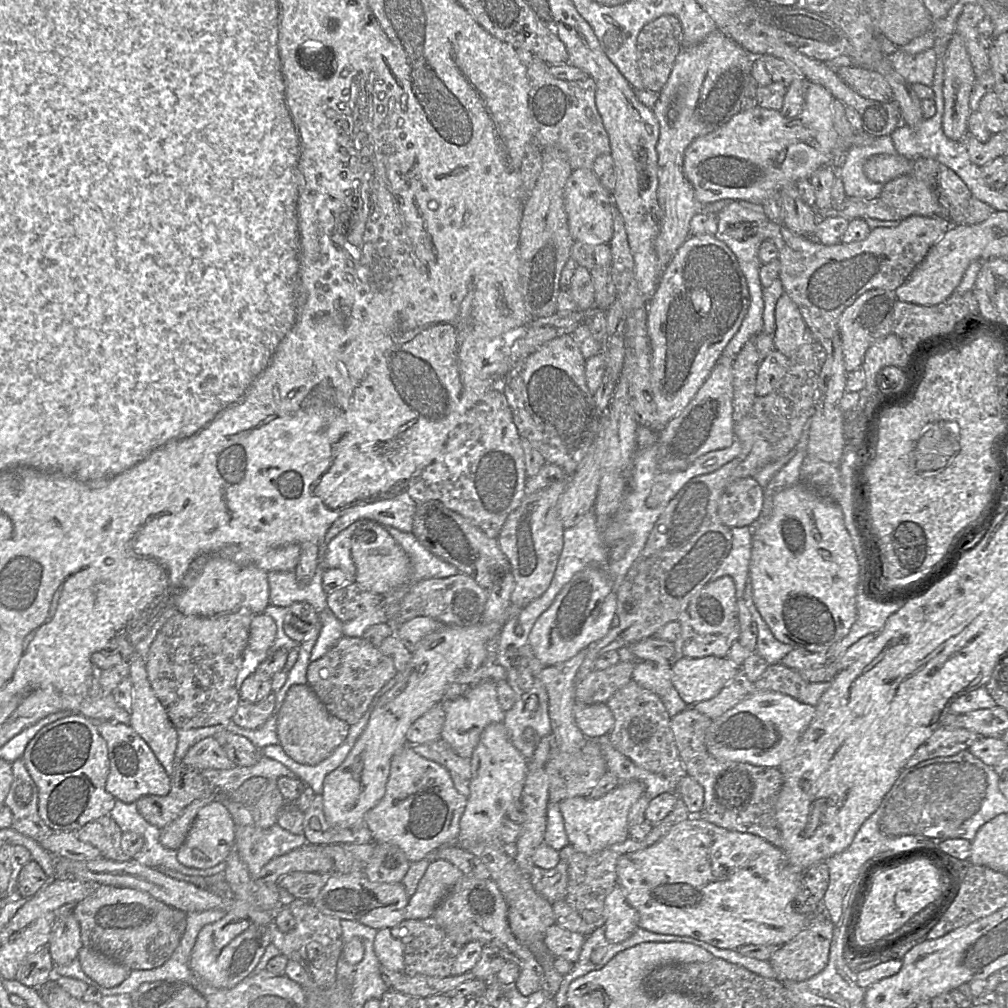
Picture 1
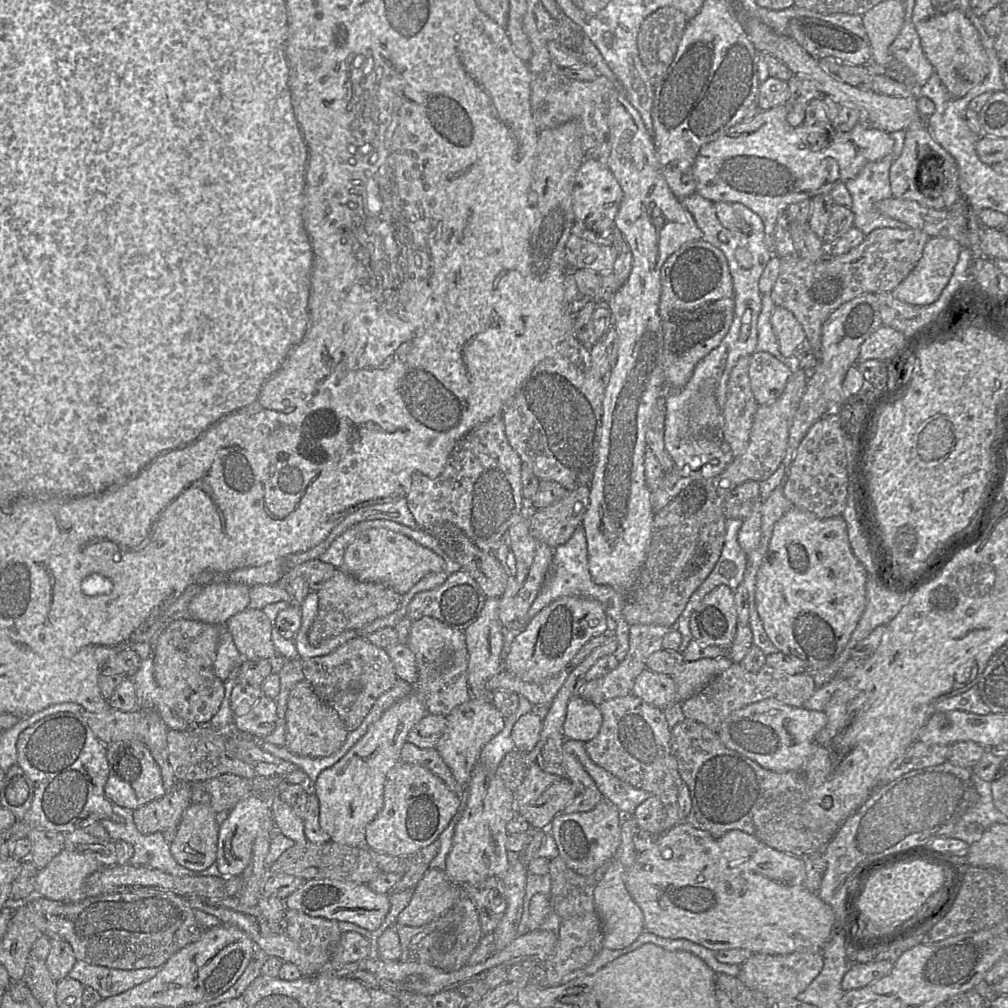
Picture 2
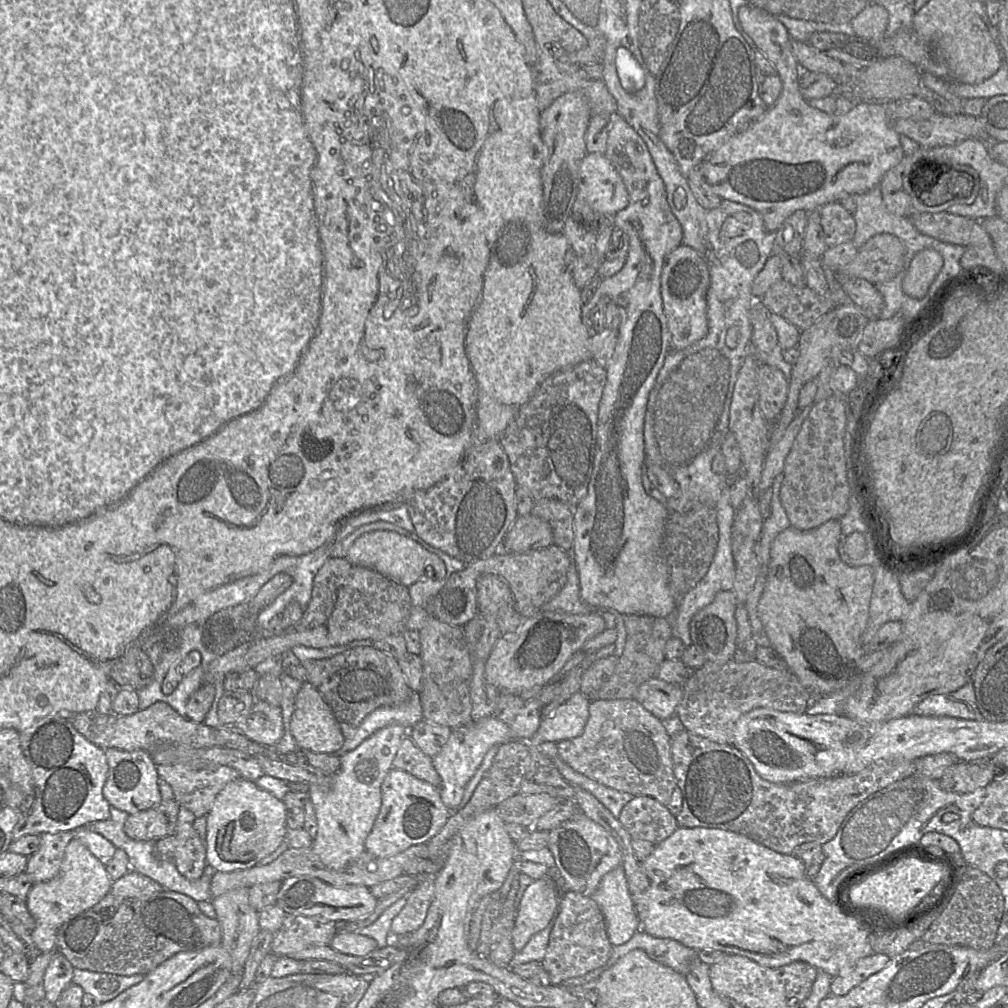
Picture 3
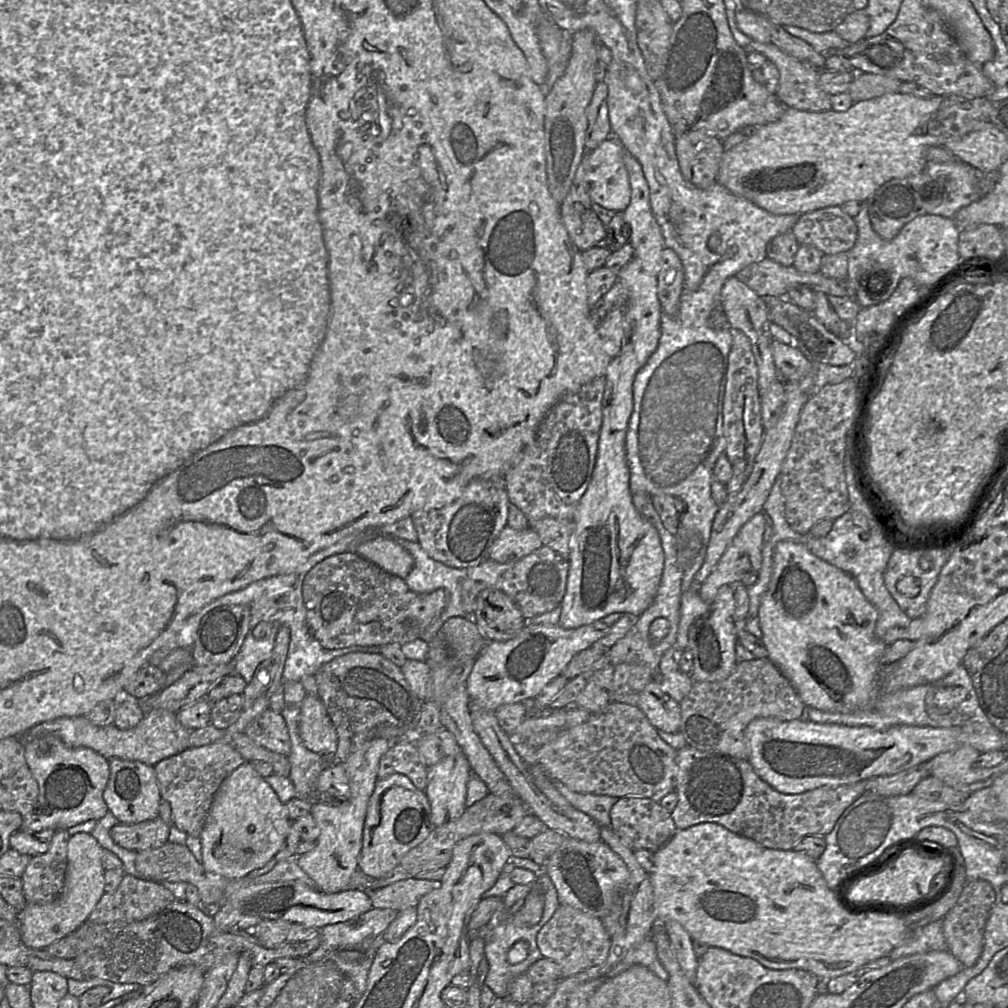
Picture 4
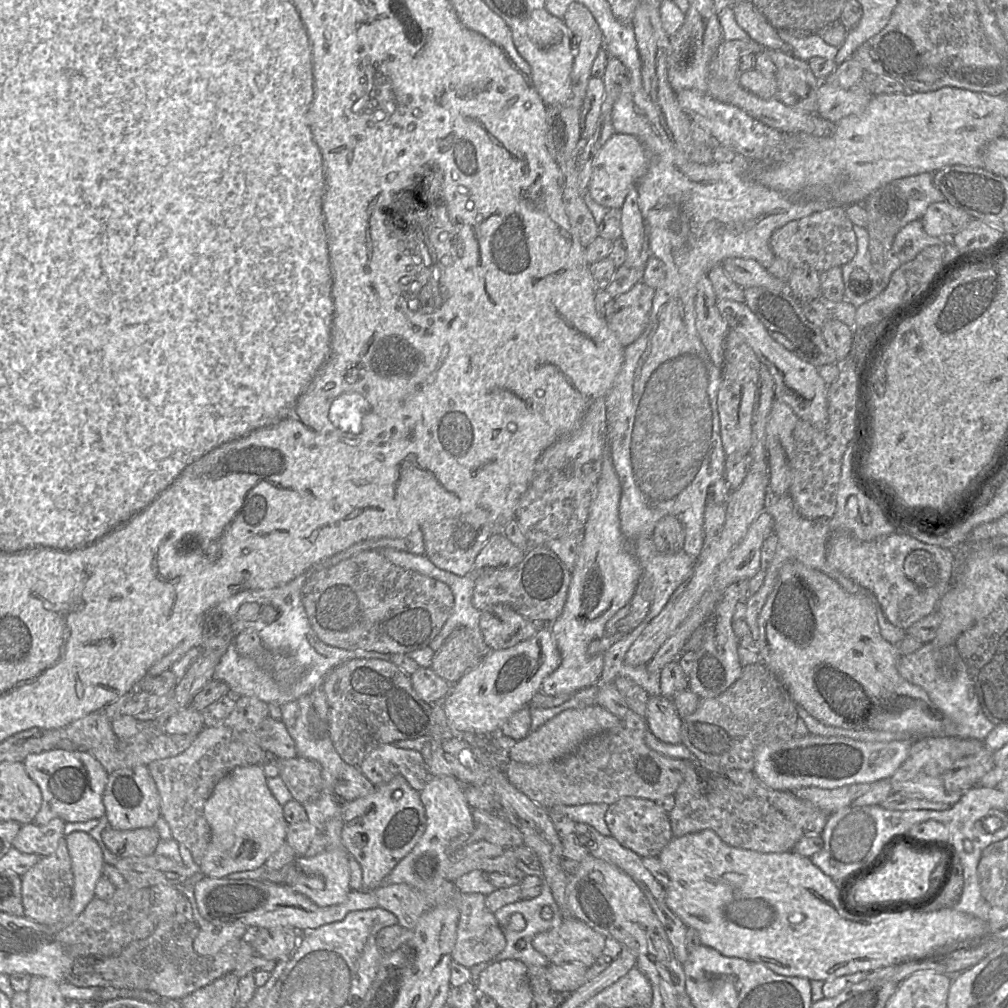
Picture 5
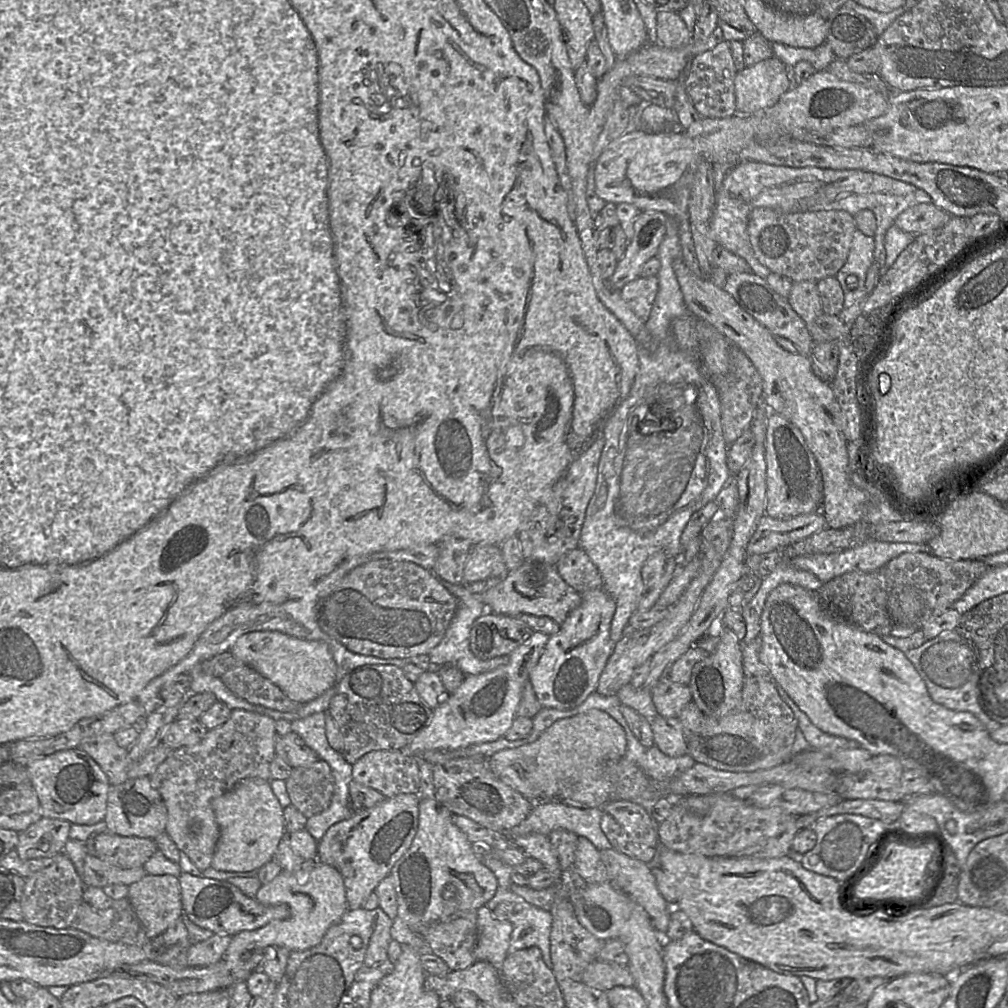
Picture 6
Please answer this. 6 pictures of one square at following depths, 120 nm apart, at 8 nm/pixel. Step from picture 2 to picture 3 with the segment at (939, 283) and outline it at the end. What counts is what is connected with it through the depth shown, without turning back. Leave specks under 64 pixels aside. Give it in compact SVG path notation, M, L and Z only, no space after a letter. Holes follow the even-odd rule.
M933 249L915 255L902 281L903 292L914 299L924 298L943 267L943 258Z

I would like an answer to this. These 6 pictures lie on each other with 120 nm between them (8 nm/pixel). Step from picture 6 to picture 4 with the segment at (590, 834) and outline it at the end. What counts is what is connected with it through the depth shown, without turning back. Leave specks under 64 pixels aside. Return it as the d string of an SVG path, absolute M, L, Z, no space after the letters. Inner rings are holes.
M553 780L554 786L577 810L590 816L600 827L610 827L610 811L619 798L608 795L584 794L571 791L563 783Z

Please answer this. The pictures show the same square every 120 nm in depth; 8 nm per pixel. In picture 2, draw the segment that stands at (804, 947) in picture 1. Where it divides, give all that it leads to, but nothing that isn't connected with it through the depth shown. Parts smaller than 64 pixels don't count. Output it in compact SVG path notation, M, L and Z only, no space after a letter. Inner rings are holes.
M806 949L786 955L753 954L740 965L738 978L751 989L777 999L796 999L823 968L822 949Z

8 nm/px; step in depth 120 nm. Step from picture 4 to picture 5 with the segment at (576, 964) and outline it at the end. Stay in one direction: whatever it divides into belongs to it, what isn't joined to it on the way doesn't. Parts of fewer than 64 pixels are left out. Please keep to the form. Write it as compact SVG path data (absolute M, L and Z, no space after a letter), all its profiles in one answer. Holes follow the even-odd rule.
M563 917L561 923L551 930L538 933L533 947L552 964L582 964L591 967L601 956L606 938L583 921Z

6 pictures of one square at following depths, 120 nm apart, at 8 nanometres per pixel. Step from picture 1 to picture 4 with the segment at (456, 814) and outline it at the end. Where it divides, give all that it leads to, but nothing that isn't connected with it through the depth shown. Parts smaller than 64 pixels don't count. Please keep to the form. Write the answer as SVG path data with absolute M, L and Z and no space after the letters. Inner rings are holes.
M398 773L378 779L369 798L362 831L362 847L358 857L358 867L371 877L381 877L393 870L401 858L427 838L432 830L430 805L424 791L418 790L411 780Z

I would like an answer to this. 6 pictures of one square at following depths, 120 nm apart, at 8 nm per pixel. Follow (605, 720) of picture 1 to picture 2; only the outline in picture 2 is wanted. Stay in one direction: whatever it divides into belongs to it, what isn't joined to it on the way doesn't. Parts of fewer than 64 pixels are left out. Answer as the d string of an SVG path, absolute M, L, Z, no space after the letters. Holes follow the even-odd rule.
M581 695L572 698L567 704L563 735L565 739L587 742L597 736L602 725L599 707Z

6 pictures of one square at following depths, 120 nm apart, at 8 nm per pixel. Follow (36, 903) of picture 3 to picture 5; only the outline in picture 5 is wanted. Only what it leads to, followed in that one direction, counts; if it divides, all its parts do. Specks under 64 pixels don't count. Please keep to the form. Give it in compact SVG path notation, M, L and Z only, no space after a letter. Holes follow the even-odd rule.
M76 831L65 838L72 863L74 888L69 913L56 925L49 926L55 933L74 922L95 897L95 887L103 877L105 866L101 848L89 833Z

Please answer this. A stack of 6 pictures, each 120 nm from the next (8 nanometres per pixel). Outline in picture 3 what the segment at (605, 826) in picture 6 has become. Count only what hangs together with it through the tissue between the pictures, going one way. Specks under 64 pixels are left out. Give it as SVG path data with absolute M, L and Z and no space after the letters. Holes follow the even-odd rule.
M635 796L622 808L618 820L632 840L645 840L654 845L679 828L669 809L649 796Z

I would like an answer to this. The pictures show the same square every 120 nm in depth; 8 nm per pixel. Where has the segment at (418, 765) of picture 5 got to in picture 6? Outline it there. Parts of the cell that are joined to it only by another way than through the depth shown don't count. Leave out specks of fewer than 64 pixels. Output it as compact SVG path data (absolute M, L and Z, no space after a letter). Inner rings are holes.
M373 750L352 764L352 779L381 792L386 798L404 793L417 793L420 786L419 766L413 754L396 750Z

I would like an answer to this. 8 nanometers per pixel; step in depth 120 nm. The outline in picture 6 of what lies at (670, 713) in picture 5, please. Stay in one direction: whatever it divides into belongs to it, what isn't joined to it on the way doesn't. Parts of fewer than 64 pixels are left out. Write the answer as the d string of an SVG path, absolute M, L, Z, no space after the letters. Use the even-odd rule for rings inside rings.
M656 715L651 723L654 745L669 757L680 757L687 753L687 740L678 718Z

